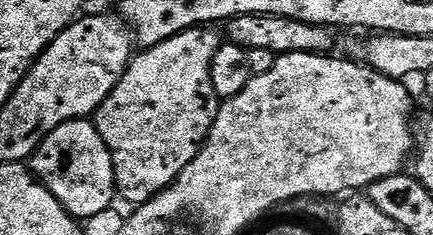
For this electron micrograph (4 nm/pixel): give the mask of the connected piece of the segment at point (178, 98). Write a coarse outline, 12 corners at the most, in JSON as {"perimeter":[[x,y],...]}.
{"perimeter":[[222,36],[137,51],[94,114],[116,191],[145,204],[220,109]]}

